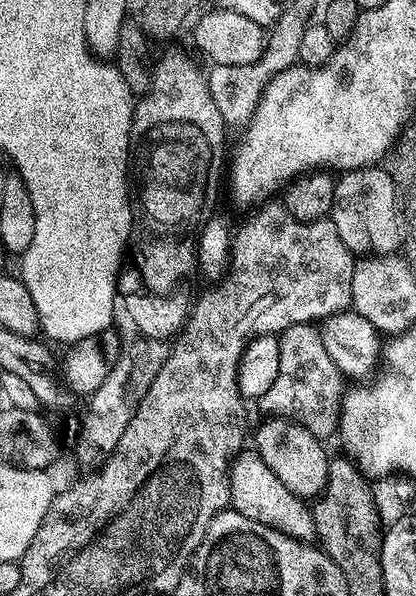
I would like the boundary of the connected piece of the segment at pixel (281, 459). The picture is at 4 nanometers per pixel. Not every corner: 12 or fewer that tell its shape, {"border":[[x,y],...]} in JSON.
{"border":[[266,419],[253,448],[296,496],[326,488],[330,457],[295,421]]}

